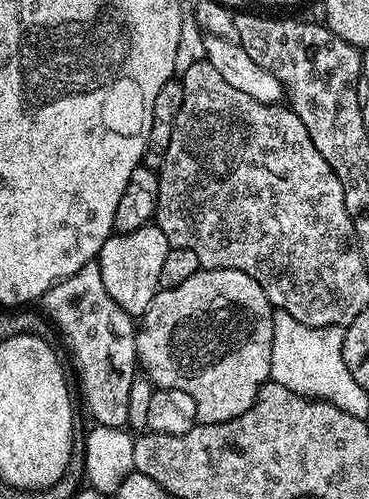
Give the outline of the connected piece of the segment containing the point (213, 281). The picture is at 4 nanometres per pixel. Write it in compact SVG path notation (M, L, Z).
M199 269L188 281L159 289L137 328L137 362L155 388L180 389L196 401L198 423L223 423L248 413L258 391L270 379L276 308L248 273L236 269Z

